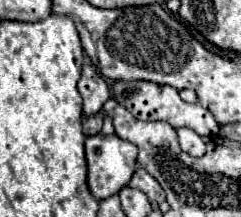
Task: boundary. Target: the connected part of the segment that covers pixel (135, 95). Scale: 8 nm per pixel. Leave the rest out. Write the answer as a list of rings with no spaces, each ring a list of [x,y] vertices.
[[[115,82],[113,90],[115,90],[115,100],[139,120],[163,120],[169,122],[173,128],[187,126],[195,130],[199,136],[215,136],[219,132],[219,124],[215,122],[213,114],[207,108],[203,108],[201,104],[183,102],[179,98],[179,92],[171,86],[159,86],[153,82]]]

